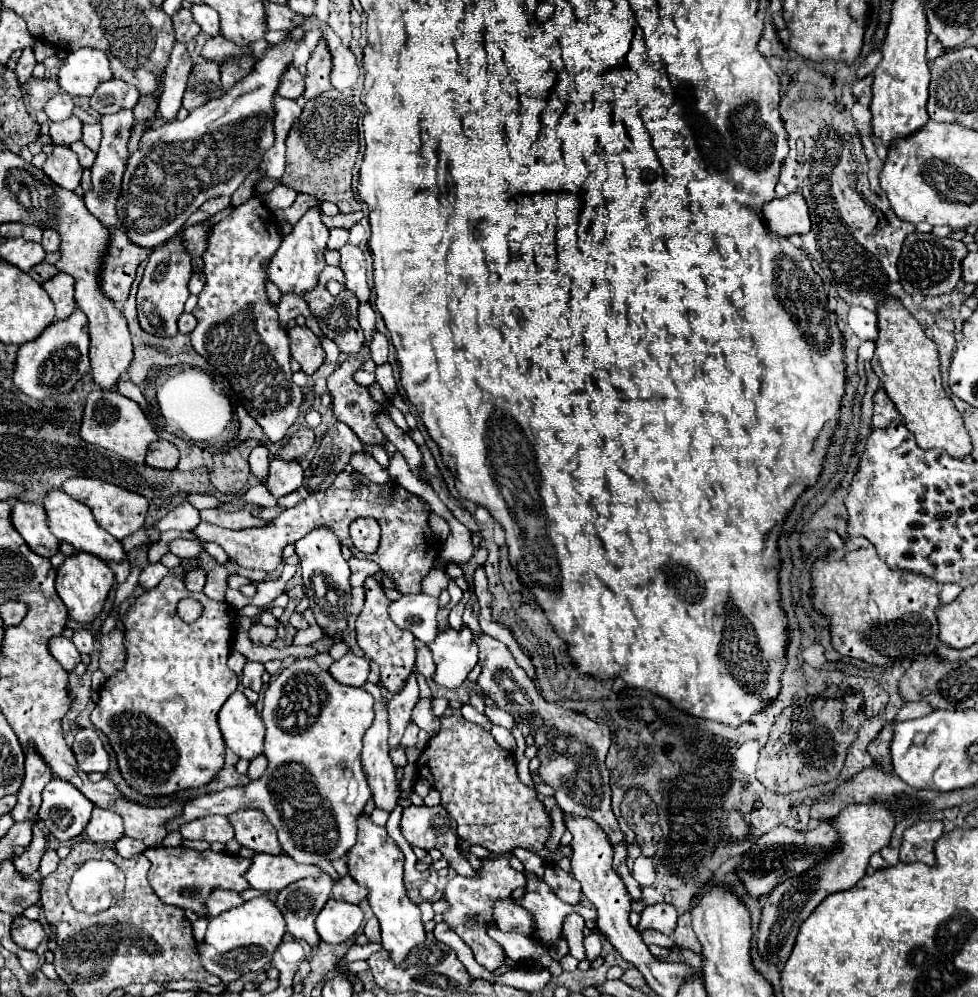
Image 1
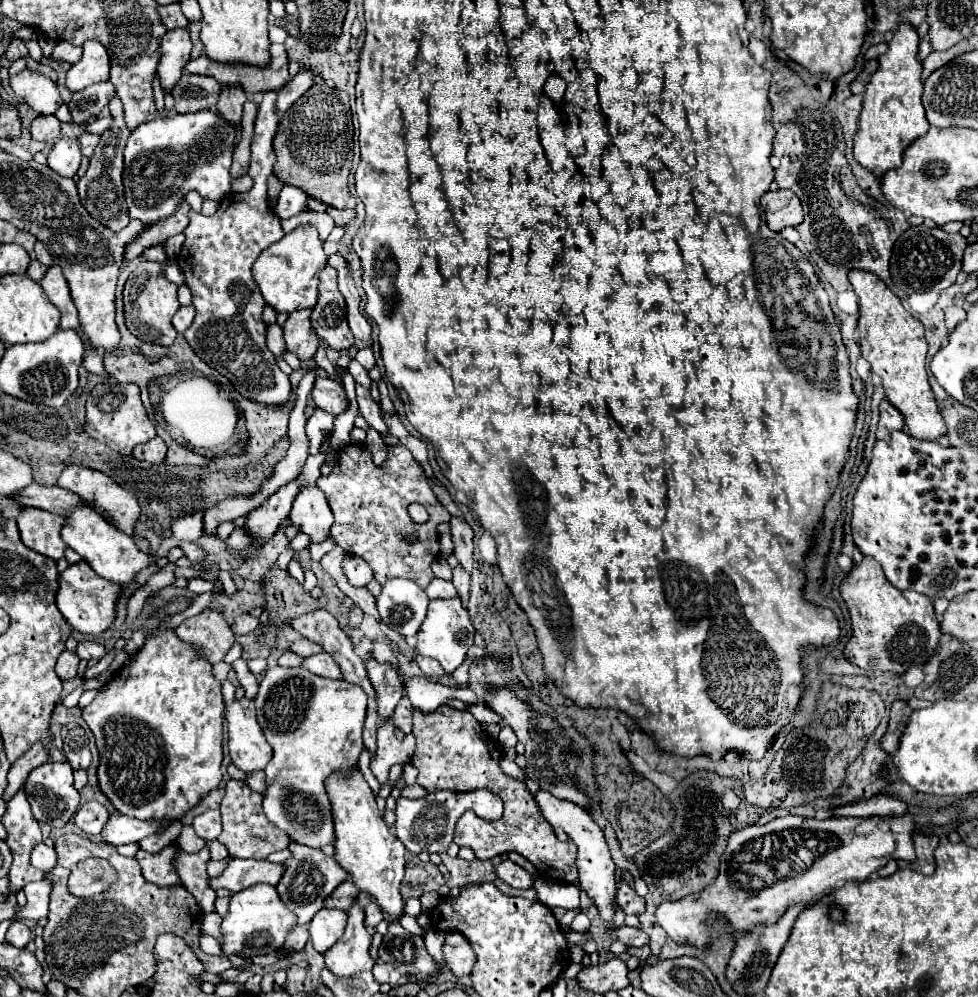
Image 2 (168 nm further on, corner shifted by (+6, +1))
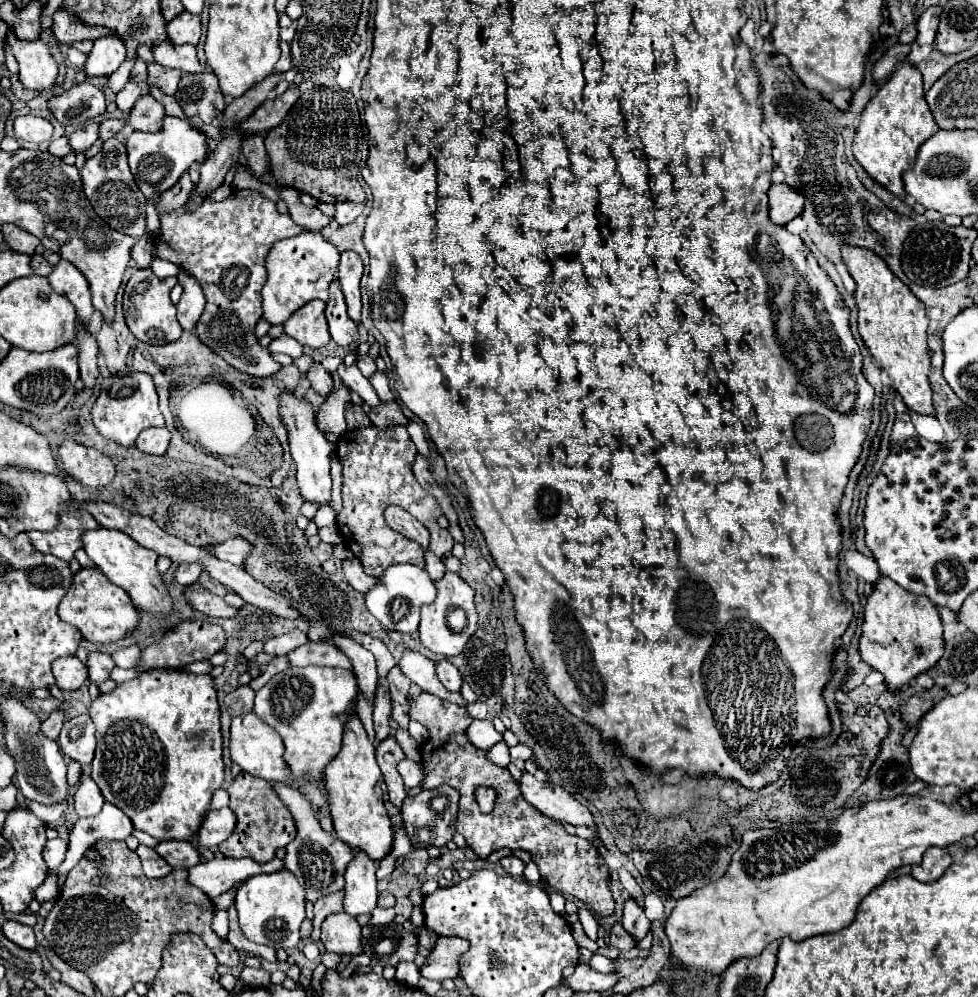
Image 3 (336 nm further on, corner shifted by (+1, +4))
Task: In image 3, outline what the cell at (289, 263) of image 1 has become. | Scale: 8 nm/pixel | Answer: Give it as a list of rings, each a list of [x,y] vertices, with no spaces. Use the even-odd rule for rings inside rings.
[[[301,232],[293,238],[277,242],[267,256],[267,284],[263,286],[263,320],[271,326],[285,324],[289,316],[303,304],[319,298],[329,300],[327,288],[333,282],[339,266],[337,248],[319,232]]]

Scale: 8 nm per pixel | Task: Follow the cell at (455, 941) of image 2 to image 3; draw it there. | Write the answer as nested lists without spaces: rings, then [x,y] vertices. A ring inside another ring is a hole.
[[[441,938],[437,940],[429,958],[419,966],[419,974],[429,980],[445,980],[459,976],[459,956],[469,950],[465,938]]]

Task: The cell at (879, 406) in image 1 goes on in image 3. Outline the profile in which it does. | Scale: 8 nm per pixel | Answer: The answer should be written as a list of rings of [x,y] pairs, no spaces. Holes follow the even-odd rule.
[[[907,412],[897,414],[897,420],[895,420],[895,426],[891,432],[891,442],[901,446],[907,438],[913,438],[913,436],[917,436],[917,432],[915,432],[915,426],[913,426],[909,414]]]

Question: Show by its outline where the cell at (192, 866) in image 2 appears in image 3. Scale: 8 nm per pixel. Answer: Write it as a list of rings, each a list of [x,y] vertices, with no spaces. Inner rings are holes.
[[[159,842],[155,846],[155,852],[165,858],[167,864],[173,868],[191,868],[199,862],[199,852],[191,842]]]

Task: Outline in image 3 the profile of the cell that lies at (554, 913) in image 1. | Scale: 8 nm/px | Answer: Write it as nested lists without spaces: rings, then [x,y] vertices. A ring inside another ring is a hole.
[[[505,856],[505,858],[501,858],[499,860],[499,864],[503,866],[503,870],[507,872],[507,874],[511,874],[511,876],[515,876],[515,878],[521,878],[523,876],[523,870],[525,870],[525,864],[517,858],[517,856]]]

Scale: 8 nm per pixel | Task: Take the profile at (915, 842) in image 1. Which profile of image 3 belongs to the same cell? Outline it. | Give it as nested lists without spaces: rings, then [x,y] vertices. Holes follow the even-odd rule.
[[[929,848],[923,856],[923,862],[913,868],[911,876],[917,878],[919,882],[935,882],[937,878],[943,876],[943,872],[951,866],[951,856],[947,850],[941,848]]]

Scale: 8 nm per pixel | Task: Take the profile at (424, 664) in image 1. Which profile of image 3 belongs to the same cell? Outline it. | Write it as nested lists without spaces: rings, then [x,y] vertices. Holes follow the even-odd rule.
[[[441,660],[437,662],[437,678],[443,682],[443,686],[451,692],[459,692],[461,686],[463,686],[463,680],[461,680],[461,674],[459,670],[447,662],[447,660]]]

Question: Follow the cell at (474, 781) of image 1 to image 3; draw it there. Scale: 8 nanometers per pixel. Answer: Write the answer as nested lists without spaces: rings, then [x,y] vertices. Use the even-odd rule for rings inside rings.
[[[421,692],[417,698],[413,698],[409,716],[423,726],[427,726],[431,738],[421,746],[421,758],[427,772],[427,778],[423,780],[423,788],[433,788],[439,784],[447,784],[455,788],[461,794],[459,800],[459,814],[457,814],[457,832],[463,834],[467,846],[479,856],[487,858],[491,852],[507,846],[507,848],[521,848],[527,850],[533,858],[533,862],[539,866],[541,878],[557,892],[575,896],[581,900],[589,910],[593,910],[597,916],[611,916],[611,890],[607,886],[609,870],[605,862],[601,860],[601,854],[597,848],[577,836],[571,836],[565,832],[561,822],[555,822],[541,812],[537,812],[533,806],[529,806],[525,800],[521,800],[519,784],[513,780],[507,768],[501,768],[485,758],[485,752],[475,748],[467,736],[465,728],[473,722],[473,718],[467,714],[465,708],[451,704],[447,700],[441,700],[433,694]],[[479,786],[493,788],[497,794],[495,806],[489,814],[479,812],[475,790]]]

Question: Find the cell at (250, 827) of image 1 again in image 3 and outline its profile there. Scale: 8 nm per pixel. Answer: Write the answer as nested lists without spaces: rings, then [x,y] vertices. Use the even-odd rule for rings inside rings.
[[[241,772],[227,790],[231,790],[231,808],[237,814],[237,828],[225,842],[219,844],[219,850],[227,858],[251,858],[263,864],[273,860],[275,850],[285,848],[297,836],[295,820],[289,808],[281,802],[269,782],[249,776],[247,772]]]

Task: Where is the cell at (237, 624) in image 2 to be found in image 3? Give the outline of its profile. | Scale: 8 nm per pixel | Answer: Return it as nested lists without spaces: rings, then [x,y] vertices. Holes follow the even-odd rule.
[[[199,582],[183,588],[183,598],[191,604],[193,610],[211,616],[211,618],[235,618],[237,608],[231,608],[225,604],[223,598],[211,594],[207,588],[203,588]]]

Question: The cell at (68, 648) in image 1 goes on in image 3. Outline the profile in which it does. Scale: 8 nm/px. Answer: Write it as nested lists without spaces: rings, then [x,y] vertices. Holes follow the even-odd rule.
[[[77,656],[59,658],[53,662],[53,676],[55,676],[55,684],[61,690],[71,692],[77,690],[87,680],[87,666]]]

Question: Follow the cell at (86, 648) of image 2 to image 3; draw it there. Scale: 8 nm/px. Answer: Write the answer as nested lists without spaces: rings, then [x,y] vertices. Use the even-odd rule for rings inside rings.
[[[91,652],[89,654],[89,680],[93,684],[105,682],[113,668],[115,668],[115,662],[113,662],[111,656],[101,654],[101,652]]]

